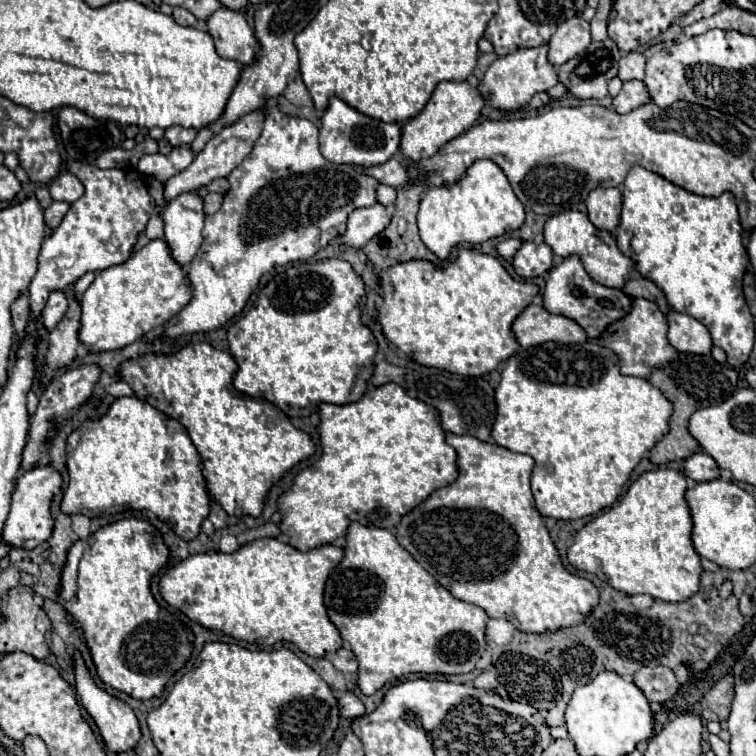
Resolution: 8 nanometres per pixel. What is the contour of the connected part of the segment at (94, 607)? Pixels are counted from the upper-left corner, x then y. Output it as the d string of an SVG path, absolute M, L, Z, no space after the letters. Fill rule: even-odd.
M119 519L97 529L87 539L79 539L79 543L67 553L67 567L63 567L59 599L63 599L63 607L71 615L73 625L81 629L99 679L135 699L159 697L167 679L191 657L191 643L185 629L167 609L157 605L149 591L151 579L167 563L167 557L167 545L153 525L139 519Z

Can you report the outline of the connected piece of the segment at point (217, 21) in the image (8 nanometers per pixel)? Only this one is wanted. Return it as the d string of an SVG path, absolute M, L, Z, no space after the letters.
M221 7L207 19L207 33L213 37L215 49L223 59L233 59L245 65L253 61L257 39L241 13Z

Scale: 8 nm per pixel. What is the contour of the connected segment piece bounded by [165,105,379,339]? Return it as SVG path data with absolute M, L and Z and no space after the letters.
M267 105L267 117L263 133L255 143L251 155L231 171L229 191L217 213L205 217L203 243L189 265L189 283L193 297L179 313L179 321L167 327L165 335L183 337L199 331L213 331L235 317L247 303L251 291L257 287L263 273L277 265L303 261L313 257L319 249L327 247L331 239L343 235L347 227L347 215L357 207L371 207L375 203L375 191L379 181L365 173L355 171L351 165L335 165L327 161L319 151L319 129L307 119L297 119L281 113L275 105Z

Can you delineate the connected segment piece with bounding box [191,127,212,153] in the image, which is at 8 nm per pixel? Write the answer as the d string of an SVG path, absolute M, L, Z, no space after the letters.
M208 127L202 128L197 134L193 143L191 143L191 149L193 152L197 153L201 151L209 139L212 137L212 132L208 129Z

